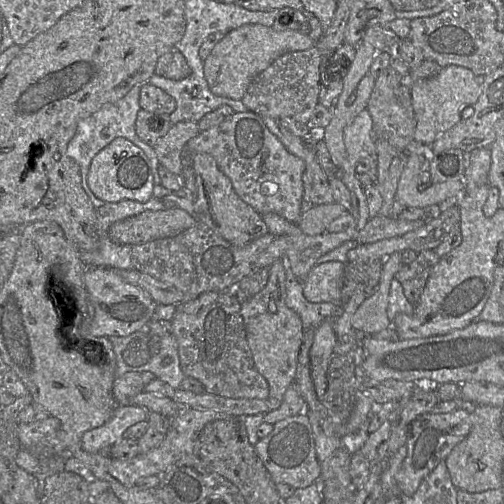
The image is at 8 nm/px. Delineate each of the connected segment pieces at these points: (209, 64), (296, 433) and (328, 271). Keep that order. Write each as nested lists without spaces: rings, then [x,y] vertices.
[[[245,24],[226,33],[204,60],[204,75],[215,95],[241,100],[255,77],[286,52],[307,50],[314,45],[308,34],[297,30],[276,31],[262,24]]]
[[[306,411],[276,422],[272,432],[255,444],[255,450],[275,484],[285,483],[297,489],[308,487],[320,479],[321,467]]]
[[[328,261],[317,264],[303,281],[303,293],[310,302],[341,304],[341,290],[346,264]]]

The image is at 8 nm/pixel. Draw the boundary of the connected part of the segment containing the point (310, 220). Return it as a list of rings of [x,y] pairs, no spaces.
[[[337,202],[313,205],[302,213],[297,224],[307,235],[320,235],[327,231],[332,221],[347,211],[345,206]]]

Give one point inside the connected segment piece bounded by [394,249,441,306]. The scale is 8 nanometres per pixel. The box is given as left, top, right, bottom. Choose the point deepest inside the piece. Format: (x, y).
(413, 276)

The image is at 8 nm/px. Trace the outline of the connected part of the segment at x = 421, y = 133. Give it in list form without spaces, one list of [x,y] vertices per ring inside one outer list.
[[[450,65],[443,67],[437,75],[412,84],[411,98],[416,117],[415,145],[431,145],[438,136],[460,122],[464,109],[473,106],[482,93],[482,77],[468,68]]]

